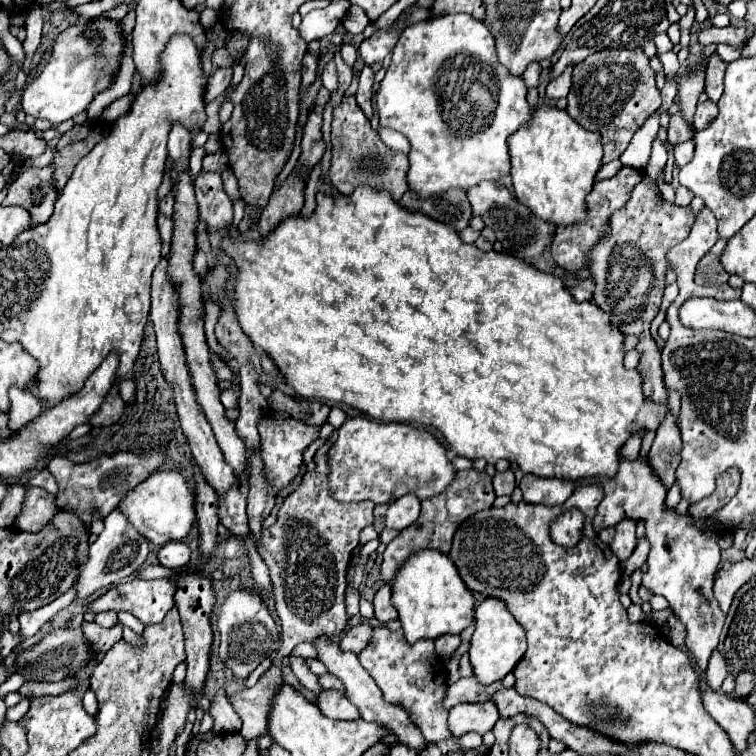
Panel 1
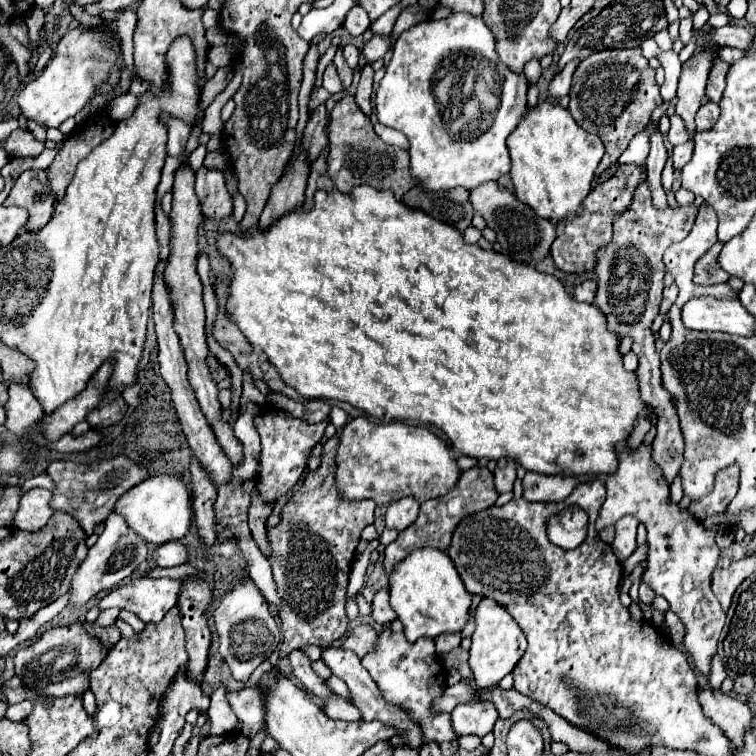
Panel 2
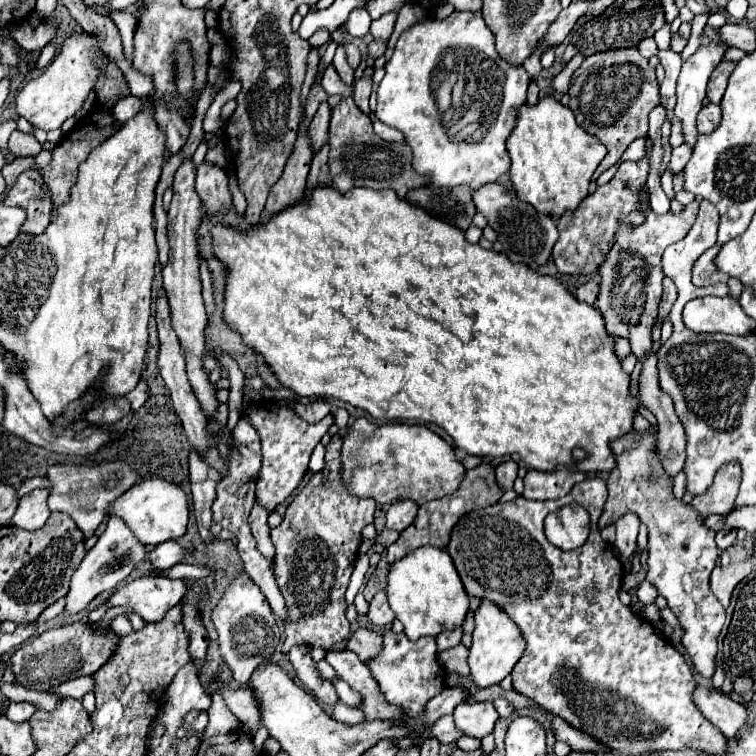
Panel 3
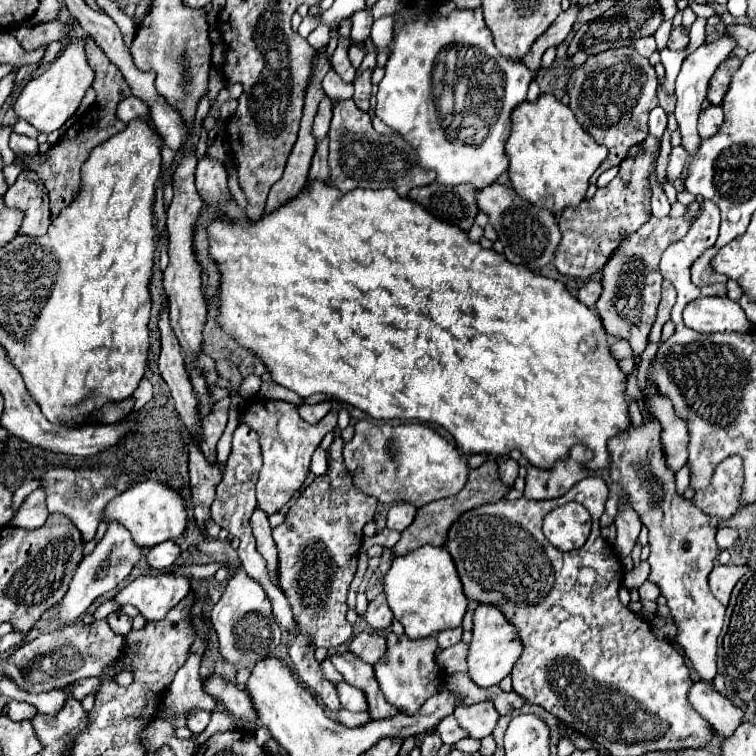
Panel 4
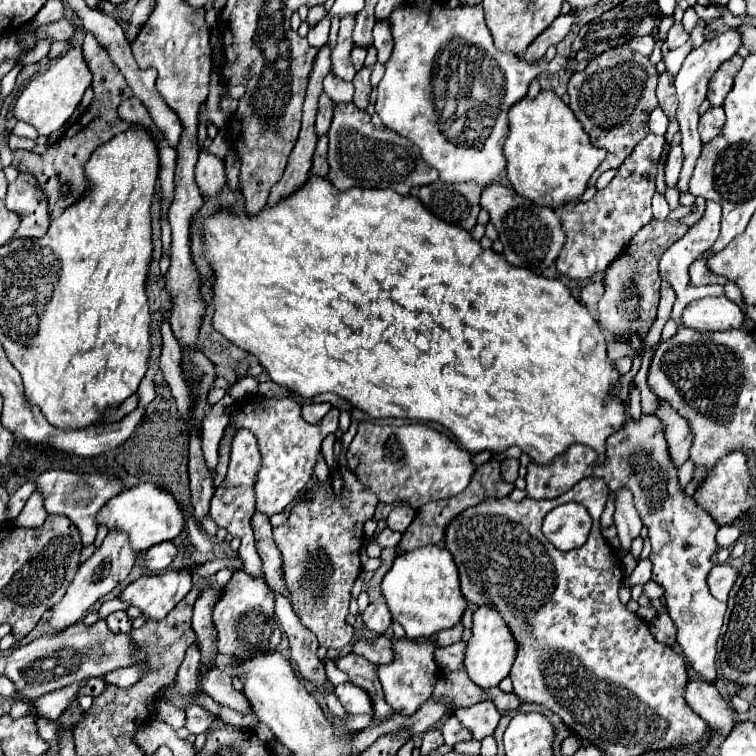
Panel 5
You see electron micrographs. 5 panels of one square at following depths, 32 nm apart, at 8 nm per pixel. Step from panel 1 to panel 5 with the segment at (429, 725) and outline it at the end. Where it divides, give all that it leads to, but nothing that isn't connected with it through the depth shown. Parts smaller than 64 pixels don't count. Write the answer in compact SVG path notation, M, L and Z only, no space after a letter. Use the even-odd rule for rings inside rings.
M392 638L394 644L394 662L388 666L380 666L378 668L378 676L386 694L386 702L392 706L392 710L396 714L402 716L412 716L432 694L432 688L440 676L440 670L434 662L434 642L426 642L426 644L416 644L414 640L396 640ZM448 718L448 722L442 726L442 732L444 732L444 740L448 746L454 746L462 740L472 740L472 732L464 728L458 718Z

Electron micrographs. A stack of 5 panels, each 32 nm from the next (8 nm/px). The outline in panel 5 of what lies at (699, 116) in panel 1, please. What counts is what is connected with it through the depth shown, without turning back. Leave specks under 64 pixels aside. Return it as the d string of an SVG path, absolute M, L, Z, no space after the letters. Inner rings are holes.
M710 108L706 114L702 114L700 118L700 138L702 138L702 144L710 142L712 138L716 138L720 132L722 132L722 126L724 126L724 108Z

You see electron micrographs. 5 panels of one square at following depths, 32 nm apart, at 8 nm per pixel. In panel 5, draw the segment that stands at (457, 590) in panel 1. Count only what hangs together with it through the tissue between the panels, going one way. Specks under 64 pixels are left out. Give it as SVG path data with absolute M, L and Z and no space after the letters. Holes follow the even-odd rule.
M424 546L400 554L384 576L380 588L392 620L404 628L410 640L434 636L444 628L452 628L460 622L462 612L466 610L466 600L458 582L458 568L444 546Z

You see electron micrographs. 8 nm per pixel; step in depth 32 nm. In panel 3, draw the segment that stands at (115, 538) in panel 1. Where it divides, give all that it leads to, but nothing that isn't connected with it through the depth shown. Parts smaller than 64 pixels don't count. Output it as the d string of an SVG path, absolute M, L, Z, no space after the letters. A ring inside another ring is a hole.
M110 518L106 532L98 538L96 546L86 554L86 558L82 560L82 564L78 566L78 570L72 576L70 590L66 594L64 614L74 616L74 614L82 612L98 594L116 588L136 568L136 564L144 558L146 558L146 546L142 546L132 536L130 528L120 518Z

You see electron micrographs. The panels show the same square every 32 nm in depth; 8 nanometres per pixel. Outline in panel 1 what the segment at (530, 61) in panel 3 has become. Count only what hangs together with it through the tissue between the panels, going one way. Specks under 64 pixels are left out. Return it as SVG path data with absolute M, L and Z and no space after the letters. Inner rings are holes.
M530 62L530 64L528 64L526 72L522 74L522 76L524 76L524 82L526 82L526 86L528 86L528 88L534 88L534 86L538 84L540 72L542 72L542 68L540 68L540 64L538 64L538 62Z

